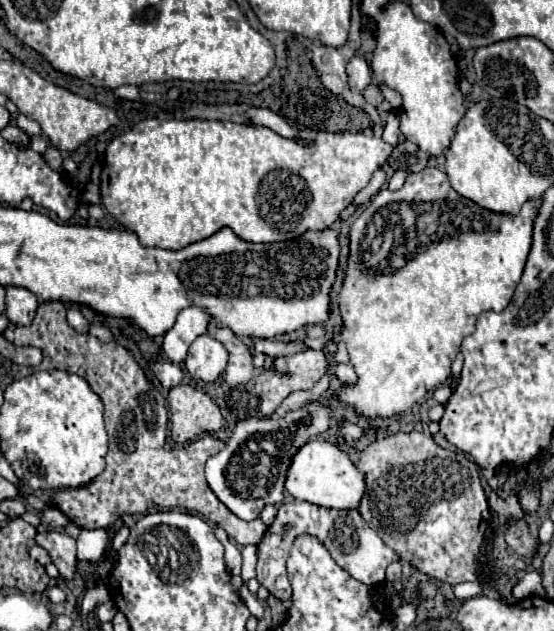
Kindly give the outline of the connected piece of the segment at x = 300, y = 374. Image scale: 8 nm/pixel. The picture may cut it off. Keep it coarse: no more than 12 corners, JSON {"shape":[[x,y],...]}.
{"shape":[[322,351],[276,357],[256,379],[272,415],[294,391],[312,389],[330,363]]}

